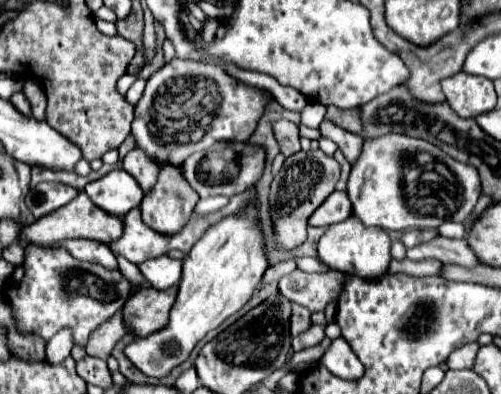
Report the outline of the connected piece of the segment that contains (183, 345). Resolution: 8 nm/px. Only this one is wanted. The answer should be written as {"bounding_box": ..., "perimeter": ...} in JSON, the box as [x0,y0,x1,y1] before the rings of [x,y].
{"bounding_box":[125,203,269,377],"perimeter":[[[249,203],[241,213],[227,215],[211,225],[193,245],[183,261],[183,275],[177,301],[171,309],[169,325],[145,339],[137,339],[125,347],[131,363],[149,377],[165,377],[175,365],[183,363],[193,347],[227,317],[237,313],[253,295],[269,267],[267,243],[259,217],[259,203]]]}

